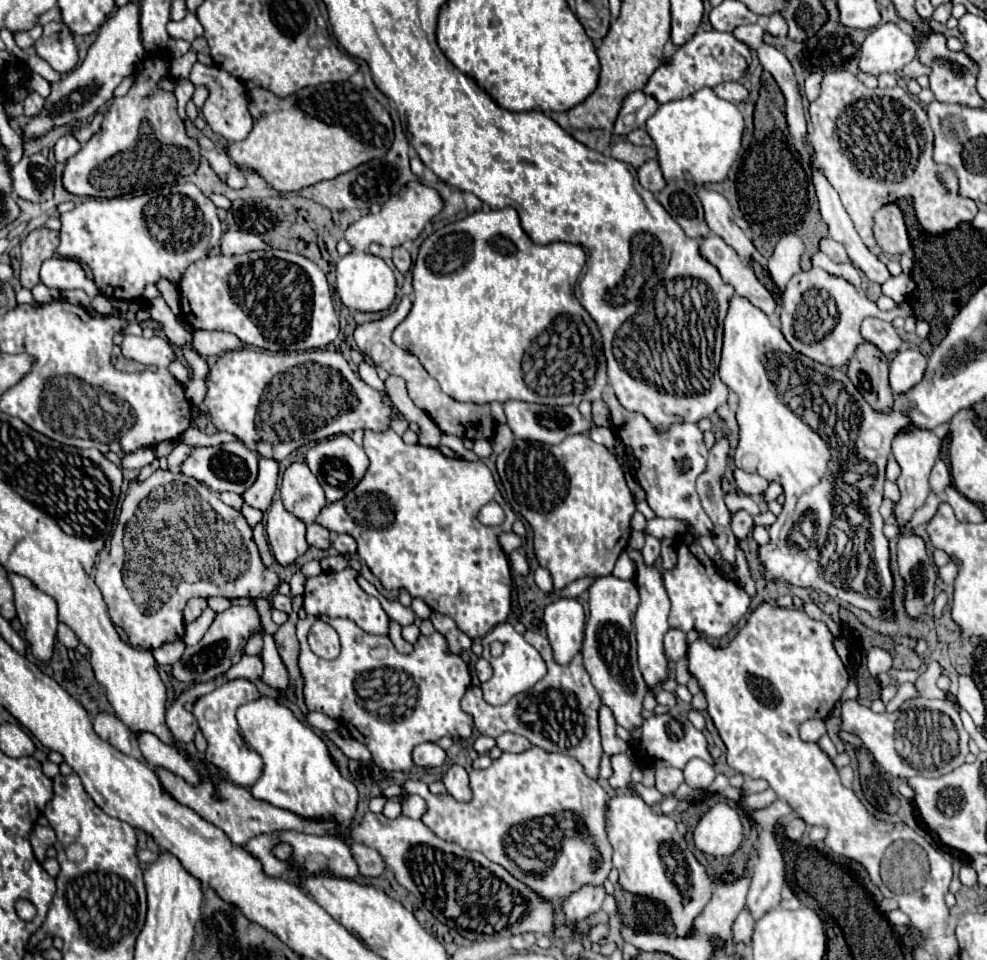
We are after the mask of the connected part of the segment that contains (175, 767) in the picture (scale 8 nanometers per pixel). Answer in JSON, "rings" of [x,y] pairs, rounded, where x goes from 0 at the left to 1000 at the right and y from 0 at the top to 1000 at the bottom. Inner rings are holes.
{"rings":[[[145,764],[139,768],[139,776],[143,780],[145,791],[153,797],[153,799],[167,799],[171,803],[175,803],[177,807],[189,811],[194,818],[204,816],[204,809],[200,805],[200,801],[185,789],[181,786],[181,782],[173,776],[163,774],[157,766],[153,764]]]}

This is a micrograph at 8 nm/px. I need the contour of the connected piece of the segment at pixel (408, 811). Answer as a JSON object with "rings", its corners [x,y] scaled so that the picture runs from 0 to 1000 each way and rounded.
{"rings":[[[414,828],[408,836],[408,849],[416,851],[416,853],[427,853],[433,847],[433,836],[429,830],[425,828]]]}

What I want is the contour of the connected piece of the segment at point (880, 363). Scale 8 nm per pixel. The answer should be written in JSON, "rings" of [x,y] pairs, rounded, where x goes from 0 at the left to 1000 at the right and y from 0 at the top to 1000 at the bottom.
{"rings":[[[874,357],[866,368],[866,374],[860,378],[858,393],[870,405],[874,416],[893,430],[901,430],[905,426],[905,409],[899,397],[901,376],[882,357]]]}

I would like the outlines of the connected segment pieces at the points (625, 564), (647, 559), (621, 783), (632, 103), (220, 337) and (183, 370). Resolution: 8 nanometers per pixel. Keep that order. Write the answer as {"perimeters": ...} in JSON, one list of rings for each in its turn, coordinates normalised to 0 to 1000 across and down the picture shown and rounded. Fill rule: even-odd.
{"perimeters":[[[[631,574],[631,576],[627,578],[627,582],[625,582],[623,593],[621,593],[619,599],[623,599],[625,603],[637,603],[637,605],[641,605],[641,603],[643,603],[643,593],[645,593],[643,584],[637,580],[635,574]]],[[[656,557],[653,559],[653,570],[651,570],[649,578],[651,578],[651,586],[660,591],[666,584],[666,580],[668,580],[668,561]]],[[[627,784],[627,786],[621,786],[619,793],[621,793],[621,807],[617,809],[617,818],[621,822],[635,822],[633,816],[637,814],[637,807],[639,807],[639,801],[641,801],[637,786]]],[[[653,95],[637,97],[633,101],[627,122],[623,126],[623,139],[637,141],[641,134],[651,132],[653,126],[666,116],[666,111],[668,111],[668,107],[662,99],[656,99]]],[[[196,345],[194,357],[198,366],[202,366],[202,370],[206,372],[224,370],[228,366],[244,366],[250,361],[242,351],[226,345]]],[[[176,375],[172,378],[171,386],[173,386],[173,391],[175,391],[181,399],[187,399],[187,397],[193,396],[190,384],[180,375]]]]}

